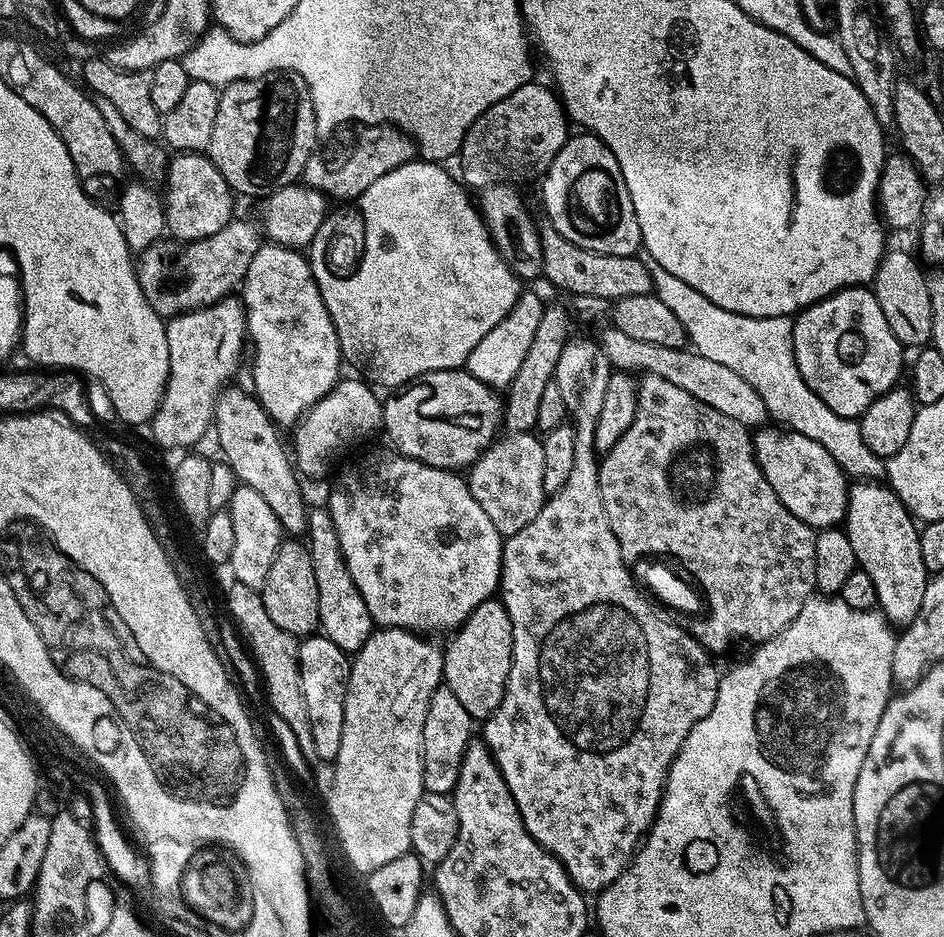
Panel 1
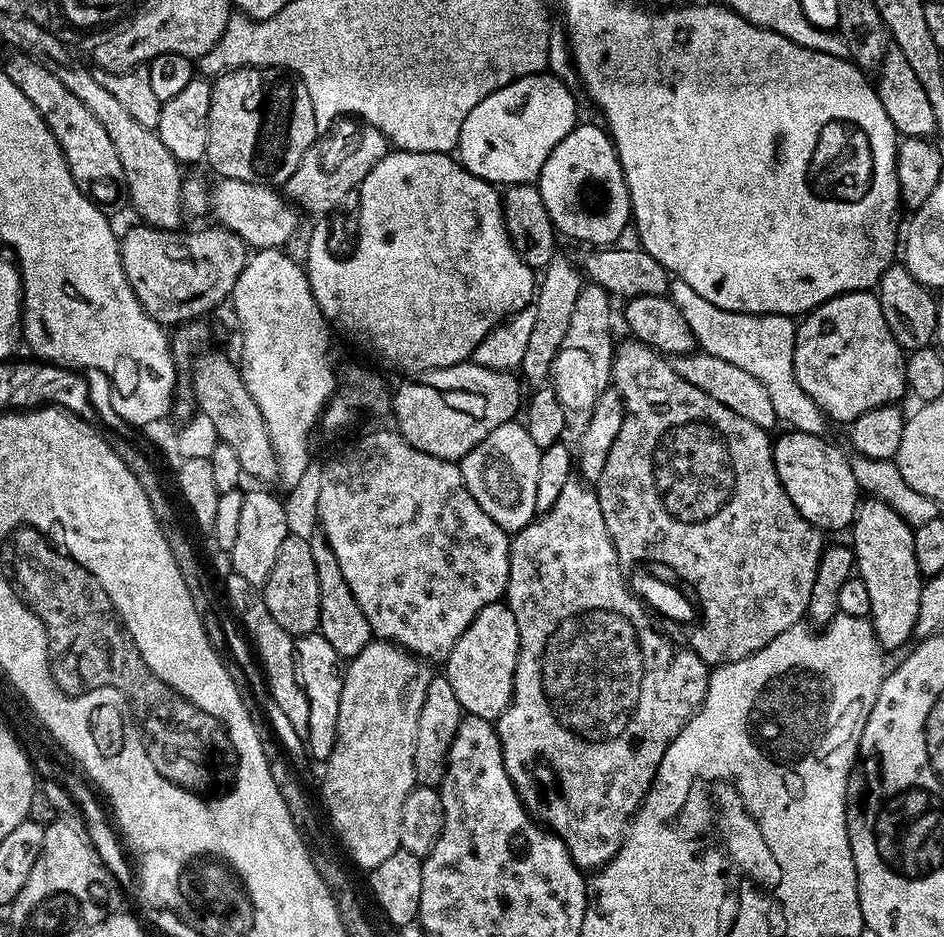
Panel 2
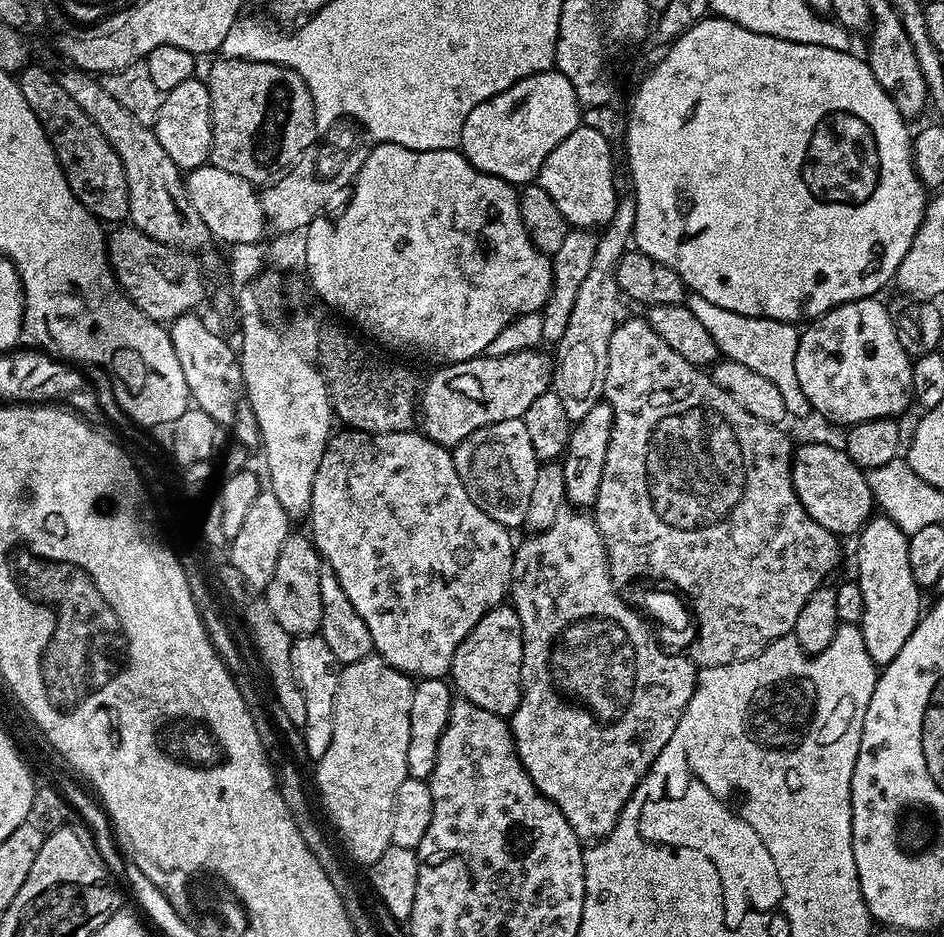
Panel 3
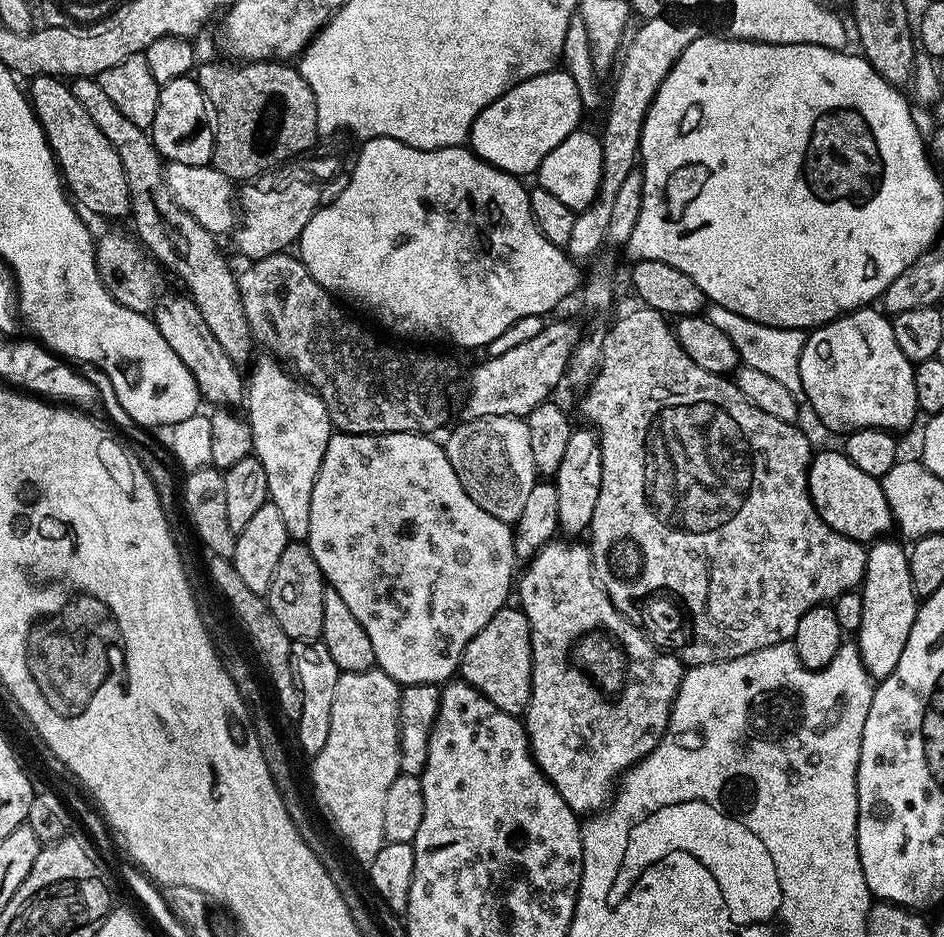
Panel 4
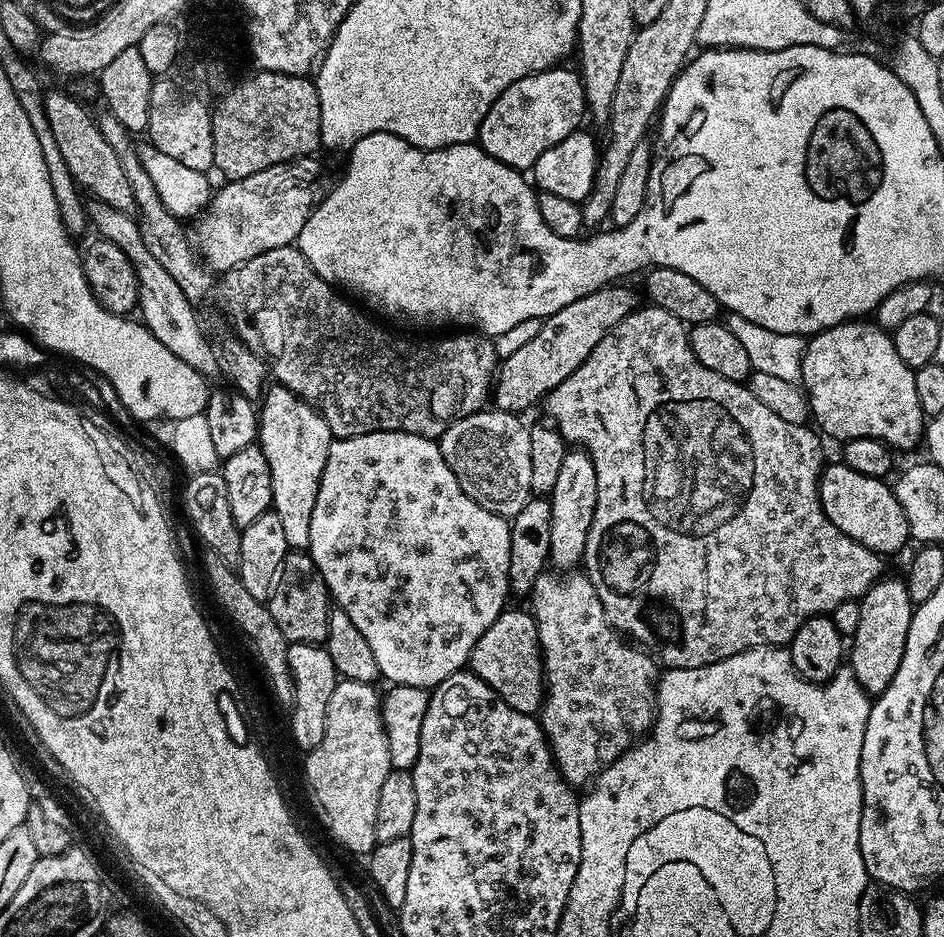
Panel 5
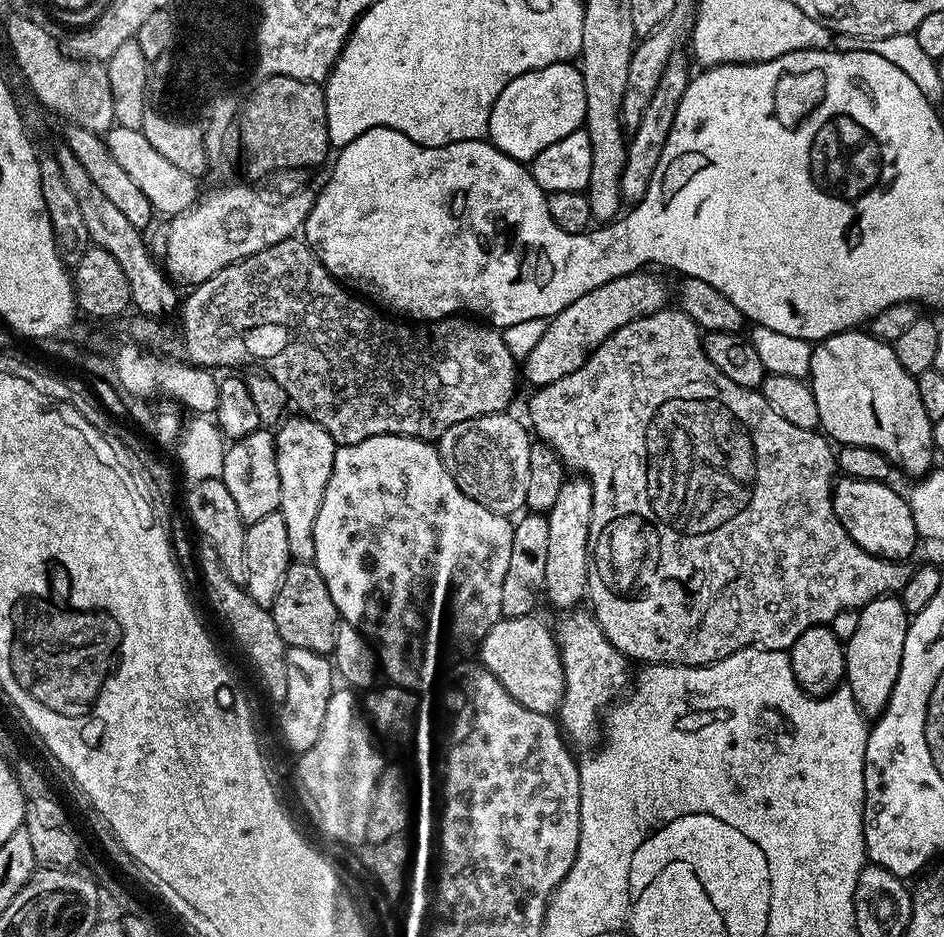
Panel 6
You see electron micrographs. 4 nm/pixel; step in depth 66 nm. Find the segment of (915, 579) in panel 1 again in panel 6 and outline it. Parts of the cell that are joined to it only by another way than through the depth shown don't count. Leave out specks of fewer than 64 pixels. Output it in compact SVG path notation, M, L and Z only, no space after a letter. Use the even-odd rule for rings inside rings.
M896 596L878 598L859 609L859 614L854 636L844 646L844 675L846 686L854 694L854 702L860 711L865 717L875 718L884 713L884 708L890 702L890 694L898 682L910 617L904 609L904 603Z

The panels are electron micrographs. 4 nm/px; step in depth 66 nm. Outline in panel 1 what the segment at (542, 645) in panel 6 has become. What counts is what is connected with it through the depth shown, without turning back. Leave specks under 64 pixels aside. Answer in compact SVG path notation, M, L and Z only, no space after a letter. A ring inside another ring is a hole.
M493 598L482 602L464 620L459 628L451 633L448 648L443 649L444 654L444 678L443 683L458 697L458 702L462 702L466 714L470 714L473 721L483 722L488 719L494 710L504 701L504 691L506 690L506 678L510 674L510 662L512 661L512 623L510 614L506 614L504 601Z

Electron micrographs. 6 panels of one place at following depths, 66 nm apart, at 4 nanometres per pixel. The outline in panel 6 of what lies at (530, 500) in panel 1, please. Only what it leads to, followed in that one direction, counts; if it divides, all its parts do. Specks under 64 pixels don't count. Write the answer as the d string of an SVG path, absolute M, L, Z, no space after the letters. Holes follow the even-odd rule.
M508 415L479 416L458 422L440 436L438 447L450 478L454 478L458 490L462 490L466 498L474 498L474 502L478 502L478 506L486 506L486 510L511 517L512 512L519 513L526 502L533 441L529 429Z

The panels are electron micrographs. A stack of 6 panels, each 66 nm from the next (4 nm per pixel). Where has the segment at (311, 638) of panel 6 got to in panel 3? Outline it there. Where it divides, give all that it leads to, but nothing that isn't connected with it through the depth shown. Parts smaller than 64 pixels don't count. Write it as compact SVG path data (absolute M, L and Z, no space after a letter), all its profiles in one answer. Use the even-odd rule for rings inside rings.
M293 531L286 542L282 542L282 550L274 566L274 578L270 578L262 595L274 613L274 622L278 622L278 626L293 638L319 633L322 626L322 561L311 535L304 533L303 536Z

